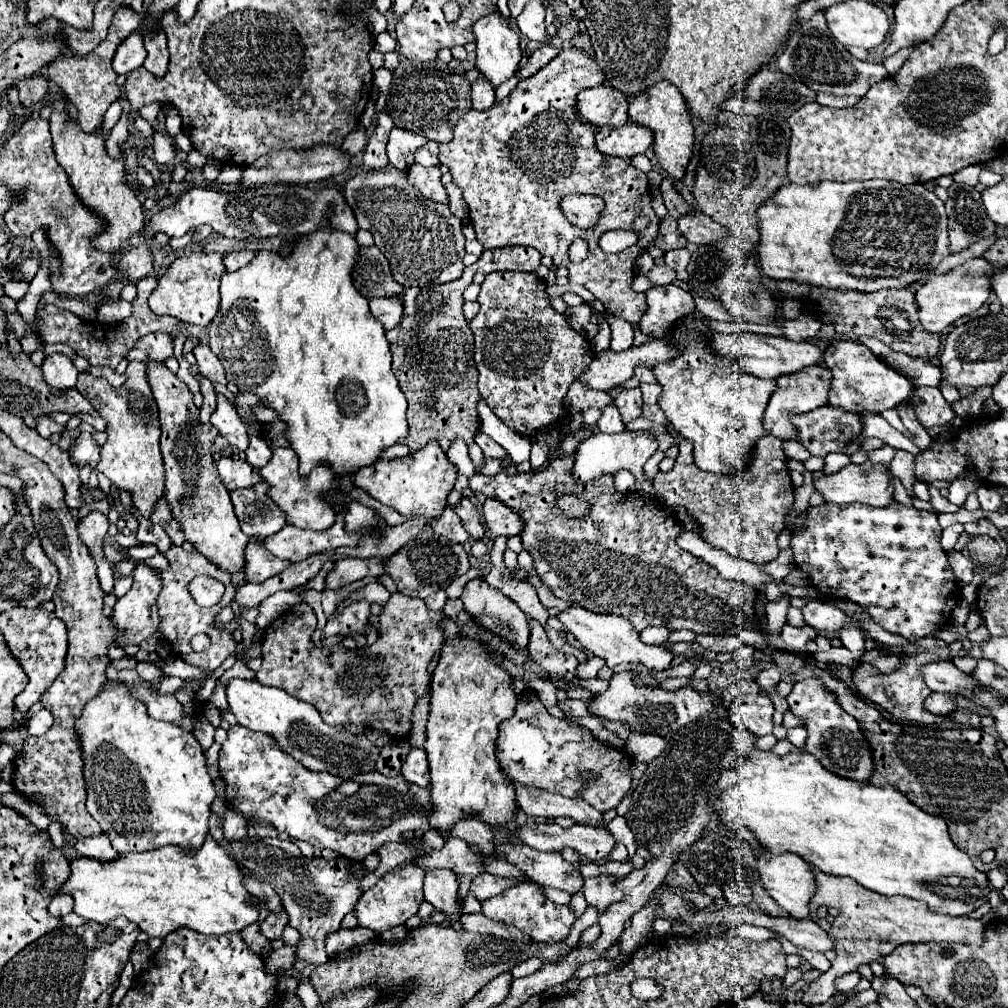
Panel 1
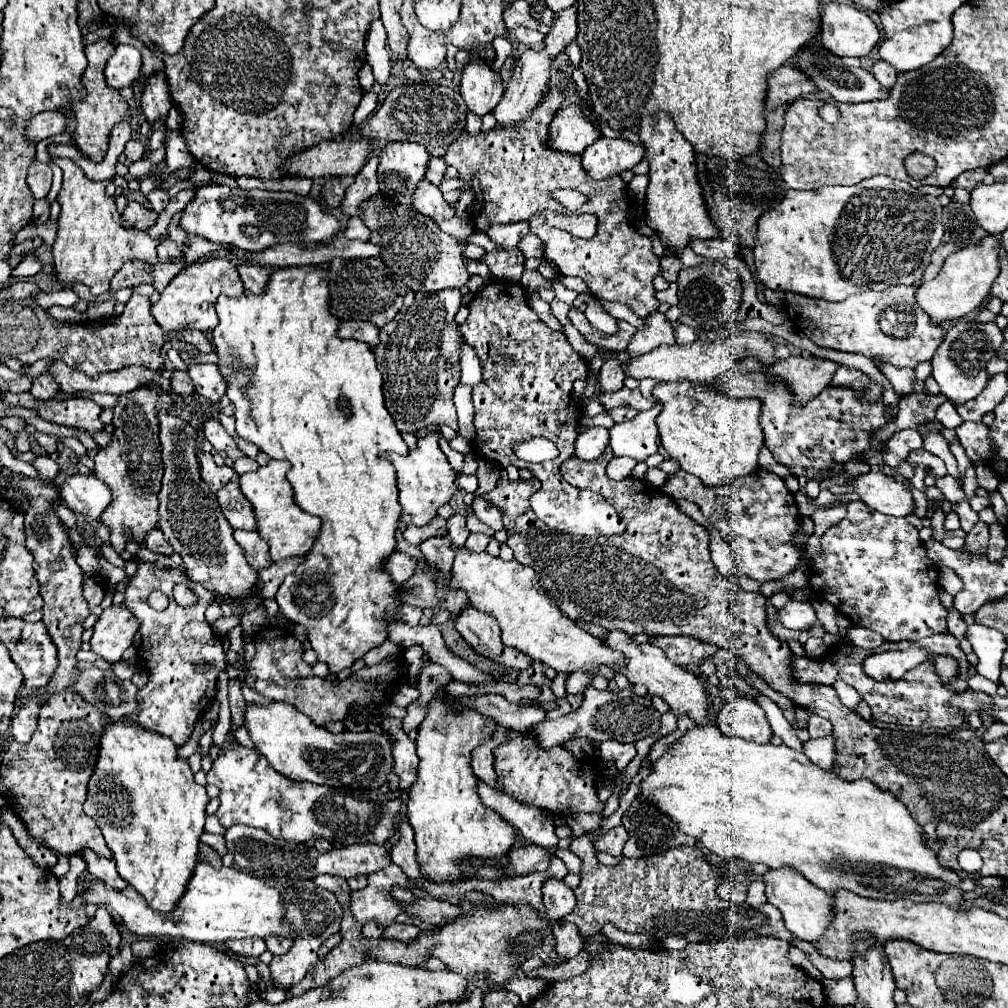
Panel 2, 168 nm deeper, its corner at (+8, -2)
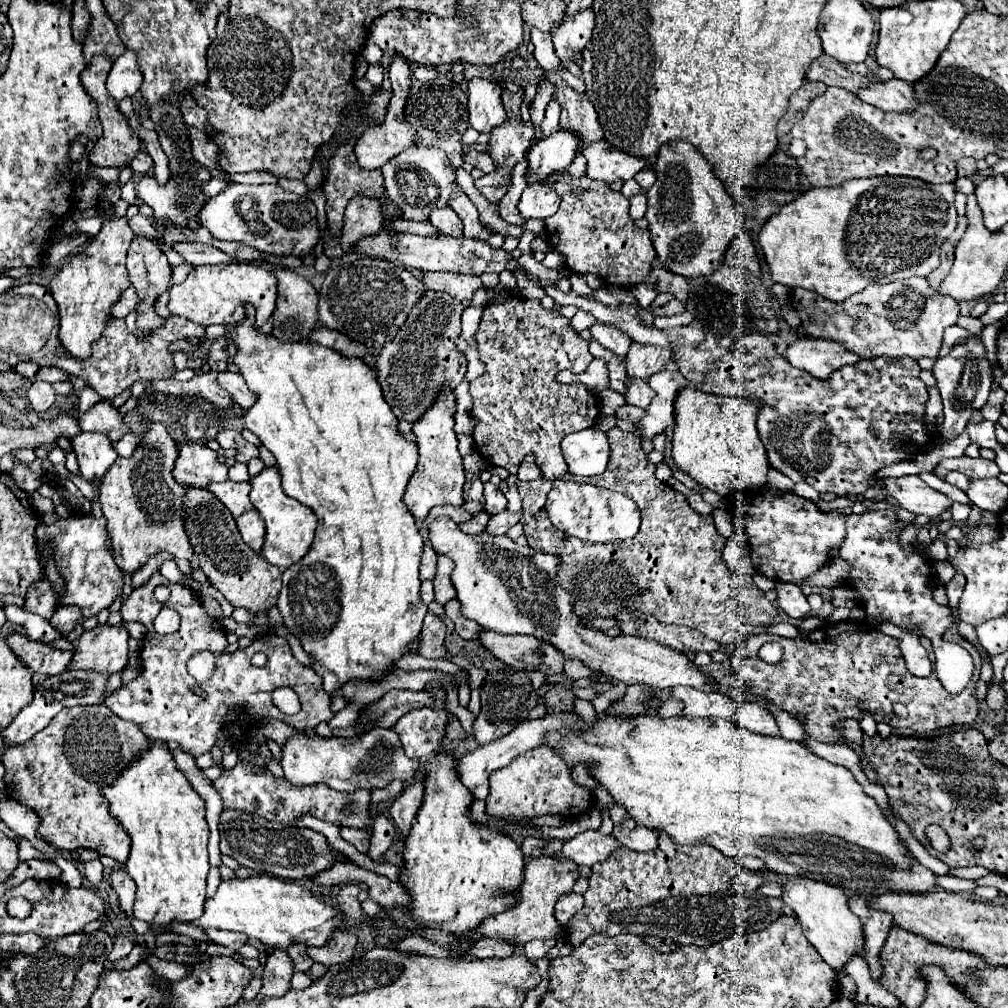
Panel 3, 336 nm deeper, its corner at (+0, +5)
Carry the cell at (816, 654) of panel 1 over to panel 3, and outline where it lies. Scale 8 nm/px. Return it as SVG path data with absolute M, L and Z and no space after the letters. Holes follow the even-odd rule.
M775 623L775 625L769 625L769 627L765 629L765 633L793 639L793 637L797 637L797 635L799 635L799 629L797 629L795 625L791 625L791 623Z

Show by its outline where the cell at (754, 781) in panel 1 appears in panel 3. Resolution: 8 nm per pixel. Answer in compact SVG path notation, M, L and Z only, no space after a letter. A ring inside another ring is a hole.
M645 713L635 719L607 715L599 717L593 727L577 721L571 729L547 733L545 743L555 749L569 767L583 763L591 777L607 789L615 803L625 807L635 823L665 831L679 845L709 843L733 859L753 855L765 861L771 873L805 875L849 893L867 891L879 895L887 889L915 889L923 893L935 889L935 875L907 855L907 847L899 841L877 803L863 793L863 787L853 779L851 771L817 757L801 743L757 735L727 719L709 723L707 719L691 719L685 715L665 719L657 713ZM709 811L713 815L709 817L713 829L705 829L705 813L709 815Z

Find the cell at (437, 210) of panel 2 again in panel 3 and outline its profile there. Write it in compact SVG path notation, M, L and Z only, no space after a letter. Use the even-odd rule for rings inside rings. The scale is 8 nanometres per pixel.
M449 207L433 209L429 221L431 221L433 227L437 227L437 231L441 235L451 235L451 237L461 237L463 235L463 223L459 223L459 217Z

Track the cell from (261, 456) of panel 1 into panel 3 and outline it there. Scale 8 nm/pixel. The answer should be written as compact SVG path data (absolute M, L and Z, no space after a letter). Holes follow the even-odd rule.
M235 463L231 469L229 469L229 479L231 481L247 481L249 475L247 475L247 465L245 463Z

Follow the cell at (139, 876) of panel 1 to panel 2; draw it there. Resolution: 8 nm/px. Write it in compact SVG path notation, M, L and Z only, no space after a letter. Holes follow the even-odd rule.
M197 862L183 898L179 898L175 910L169 914L151 910L151 906L147 906L147 900L139 896L135 888L127 886L125 890L115 890L105 882L91 882L91 886L83 890L83 902L115 910L121 922L141 938L177 938L203 944L225 942L227 938L265 938L269 934L295 938L289 924L283 922L283 904L275 888L243 870L227 866L213 868L207 862Z

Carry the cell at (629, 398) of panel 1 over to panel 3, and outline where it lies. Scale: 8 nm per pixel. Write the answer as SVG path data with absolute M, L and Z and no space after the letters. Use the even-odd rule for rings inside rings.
M595 323L589 327L591 335L595 341L599 341L605 349L609 349L611 353L615 355L625 355L629 345L631 345L631 339L627 333L611 327L611 325L605 325L605 323Z

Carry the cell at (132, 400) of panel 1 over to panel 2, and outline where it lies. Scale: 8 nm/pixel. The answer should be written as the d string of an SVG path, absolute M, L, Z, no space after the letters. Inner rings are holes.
M139 386L139 390L131 390L117 398L117 404L113 408L113 434L111 442L101 448L95 454L95 476L103 480L111 490L111 504L101 514L101 520L111 530L111 546L115 552L123 552L125 544L129 542L129 536L133 542L143 542L145 534L157 526L159 514L157 514L157 494L163 478L163 464L161 464L161 446L159 446L159 422L157 422L157 404L159 390L153 386Z

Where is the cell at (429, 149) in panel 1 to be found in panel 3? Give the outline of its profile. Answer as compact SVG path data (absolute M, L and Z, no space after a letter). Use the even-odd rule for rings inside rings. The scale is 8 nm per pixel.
M459 189L453 199L451 199L451 209L459 215L459 219L463 221L463 227L465 227L465 237L471 237L471 239L481 239L481 241L487 241L491 237L491 233L479 225L479 219L477 219L477 209L475 205L469 201L469 197Z

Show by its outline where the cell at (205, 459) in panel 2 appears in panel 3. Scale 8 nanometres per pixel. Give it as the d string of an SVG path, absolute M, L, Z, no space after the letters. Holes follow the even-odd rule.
M183 443L179 447L179 455L175 459L175 467L173 467L173 479L183 485L183 487L207 487L213 481L225 481L227 479L227 465L217 461L217 453L211 451L207 445L203 443Z

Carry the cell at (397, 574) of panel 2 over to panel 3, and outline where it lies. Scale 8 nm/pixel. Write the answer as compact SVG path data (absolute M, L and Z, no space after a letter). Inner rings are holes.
M425 543L425 549L421 553L421 581L435 577L435 563L437 563L437 553L429 543Z

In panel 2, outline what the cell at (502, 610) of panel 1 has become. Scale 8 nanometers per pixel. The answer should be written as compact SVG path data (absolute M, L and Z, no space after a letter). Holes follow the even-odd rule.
M467 604L463 608L463 614L455 618L455 628L481 656L487 656L515 670L523 670L531 664L531 658L527 658L527 654L503 646L499 624L495 622L495 618L491 618L491 614L483 614L481 610L475 610L475 606L471 604Z

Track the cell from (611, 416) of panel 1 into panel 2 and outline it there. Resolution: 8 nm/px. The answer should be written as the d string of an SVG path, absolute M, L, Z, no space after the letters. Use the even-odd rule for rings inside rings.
M589 426L575 440L575 456L591 462L591 460L599 458L607 446L609 446L609 428Z

